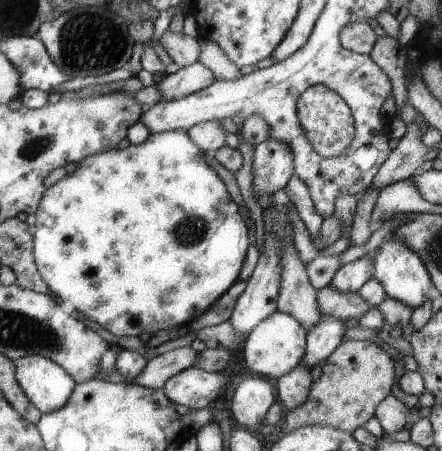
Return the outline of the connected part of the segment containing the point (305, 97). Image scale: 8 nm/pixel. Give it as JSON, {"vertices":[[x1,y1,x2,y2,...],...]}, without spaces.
{"vertices":[[323,84,307,88,296,101,296,119,303,128,311,147,323,157,335,157,350,144,354,134,354,121,347,104]]}

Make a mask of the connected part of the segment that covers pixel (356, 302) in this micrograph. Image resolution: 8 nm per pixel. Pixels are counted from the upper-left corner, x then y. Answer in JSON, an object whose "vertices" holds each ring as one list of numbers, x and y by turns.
{"vertices":[[330,286,316,290,315,303,321,315,341,320,360,318,371,308,356,293,338,292]]}

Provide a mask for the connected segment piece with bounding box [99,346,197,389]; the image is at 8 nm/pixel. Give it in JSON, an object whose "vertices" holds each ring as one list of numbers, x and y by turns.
{"vertices":[[185,346,151,358,135,379,125,379,114,368,109,376,99,378,99,380,109,383,133,384,142,388,162,389,163,384,171,376,192,366,196,357,197,352,190,346]]}

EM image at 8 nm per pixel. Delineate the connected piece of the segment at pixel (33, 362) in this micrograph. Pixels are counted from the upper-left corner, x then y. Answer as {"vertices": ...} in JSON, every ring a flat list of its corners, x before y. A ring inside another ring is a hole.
{"vertices":[[31,354,12,364,19,387,40,414,58,410,74,388,71,376,47,358]]}

